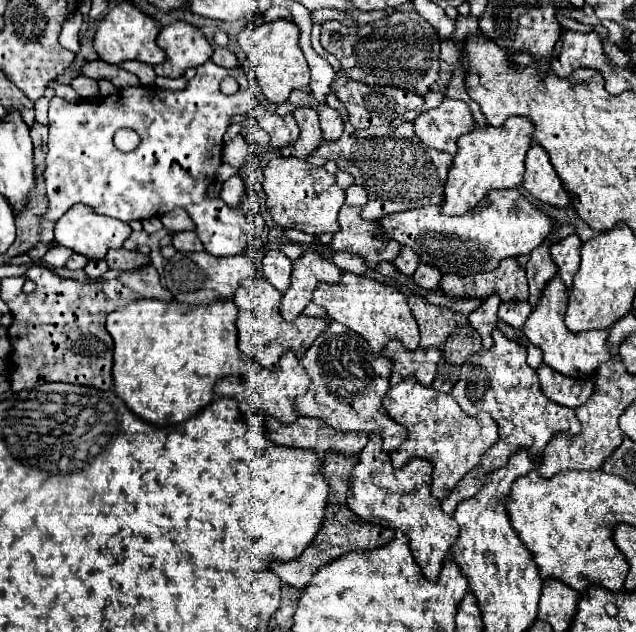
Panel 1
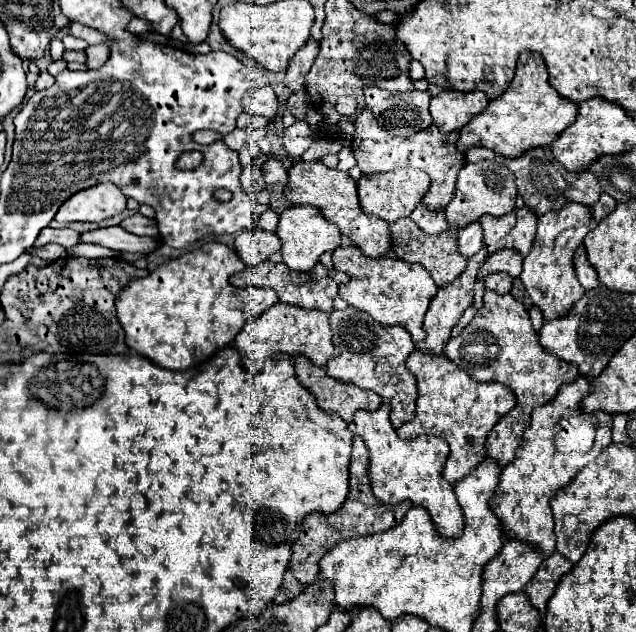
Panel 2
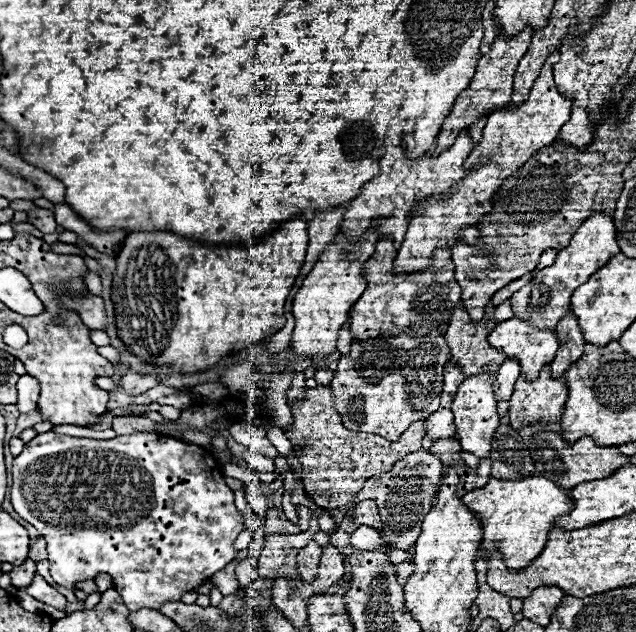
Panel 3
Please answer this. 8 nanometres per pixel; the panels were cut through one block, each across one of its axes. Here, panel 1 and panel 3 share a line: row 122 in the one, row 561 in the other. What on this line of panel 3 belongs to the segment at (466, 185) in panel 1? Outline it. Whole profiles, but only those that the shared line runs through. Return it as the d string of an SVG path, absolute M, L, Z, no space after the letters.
M538 474L516 482L490 478L484 488L464 494L462 502L476 514L476 518L480 518L484 528L480 542L484 558L500 552L510 572L524 570L534 558L540 556L542 548L546 546L548 532L552 530L554 516L560 516L572 508L572 504L568 504L568 492L560 490L554 482Z

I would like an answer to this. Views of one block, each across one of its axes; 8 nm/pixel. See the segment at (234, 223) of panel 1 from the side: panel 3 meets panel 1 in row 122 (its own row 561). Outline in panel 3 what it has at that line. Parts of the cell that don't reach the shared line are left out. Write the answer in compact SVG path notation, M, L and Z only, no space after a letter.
M44 432L38 434L36 438L32 438L24 450L12 460L12 504L14 510L28 522L32 524L46 540L46 548L48 548L48 562L50 562L50 574L54 578L56 584L76 592L76 584L82 580L94 580L98 574L110 574L114 580L114 588L120 592L124 604L128 606L128 610L140 610L140 608L150 608L150 610L160 610L160 606L164 602L178 602L182 598L182 594L196 590L198 586L202 586L204 582L210 580L210 576L214 576L218 570L222 570L228 562L234 560L236 550L234 550L234 542L238 538L238 534L244 530L244 516L236 510L234 506L234 492L226 486L224 476L220 476L218 470L218 462L212 454L208 454L202 446L198 448L196 444L184 444L176 438L170 438L166 434L130 434L130 436L116 436L110 440L100 440L96 442L94 438L74 438L74 436L64 436L64 434L56 434L56 432Z

